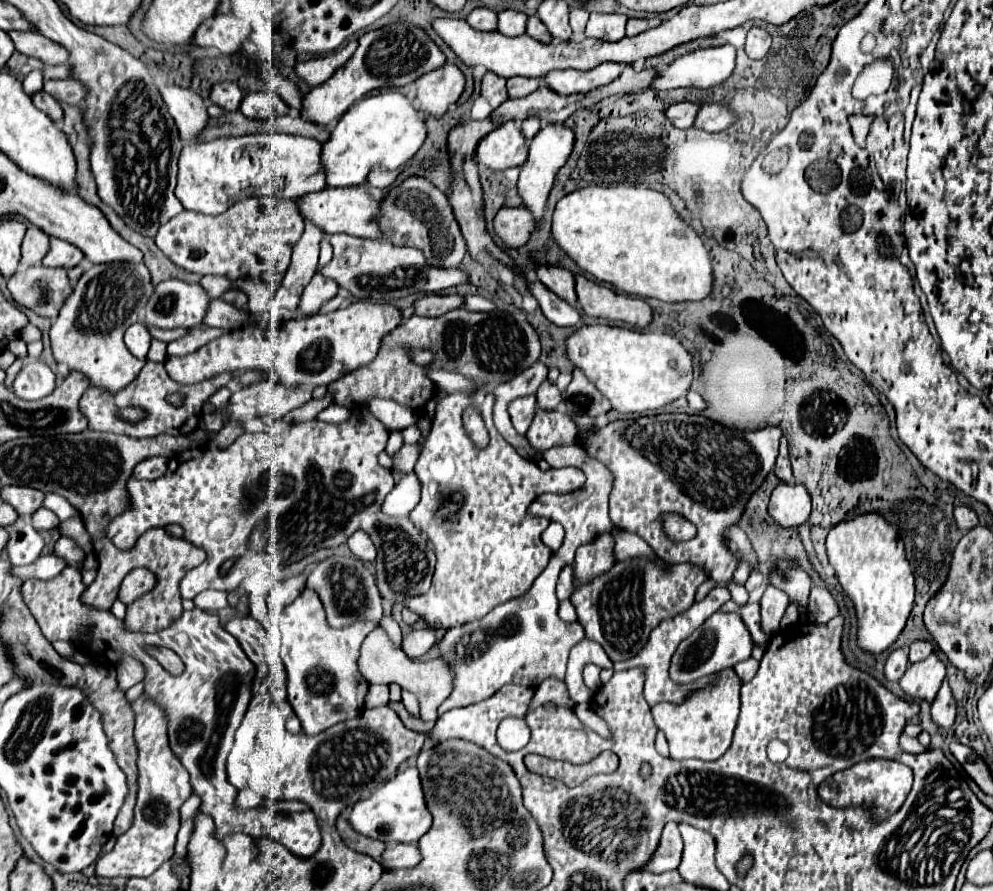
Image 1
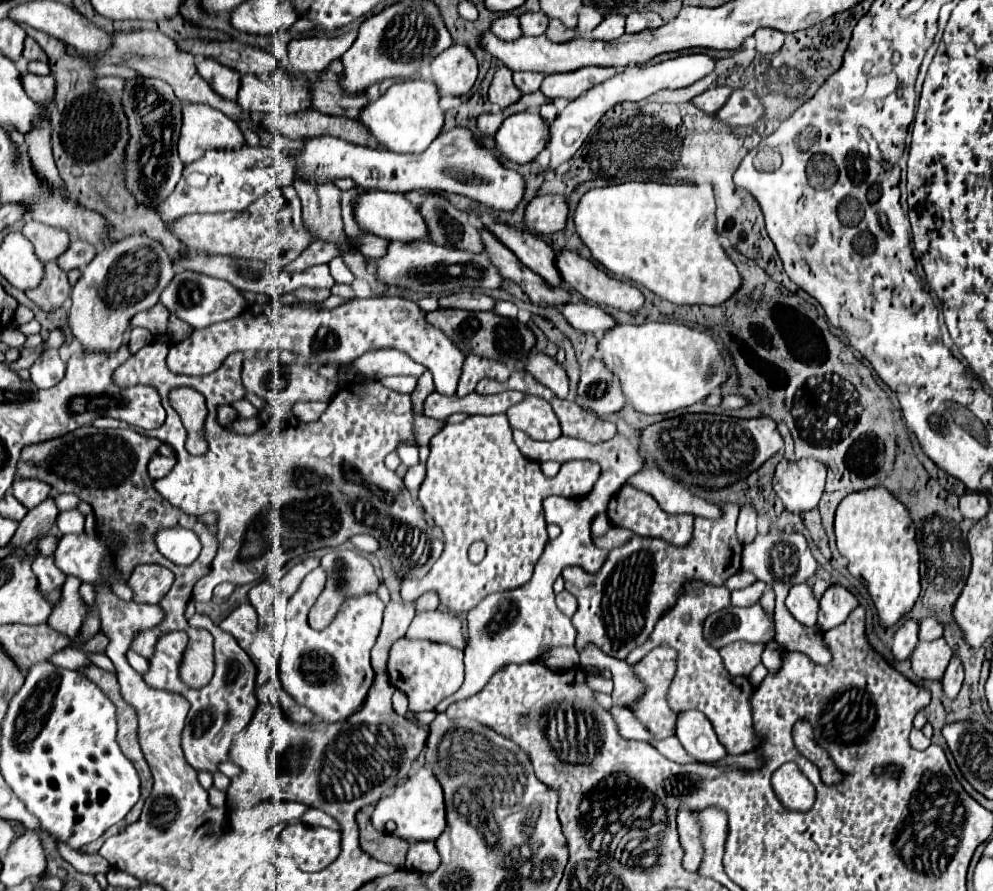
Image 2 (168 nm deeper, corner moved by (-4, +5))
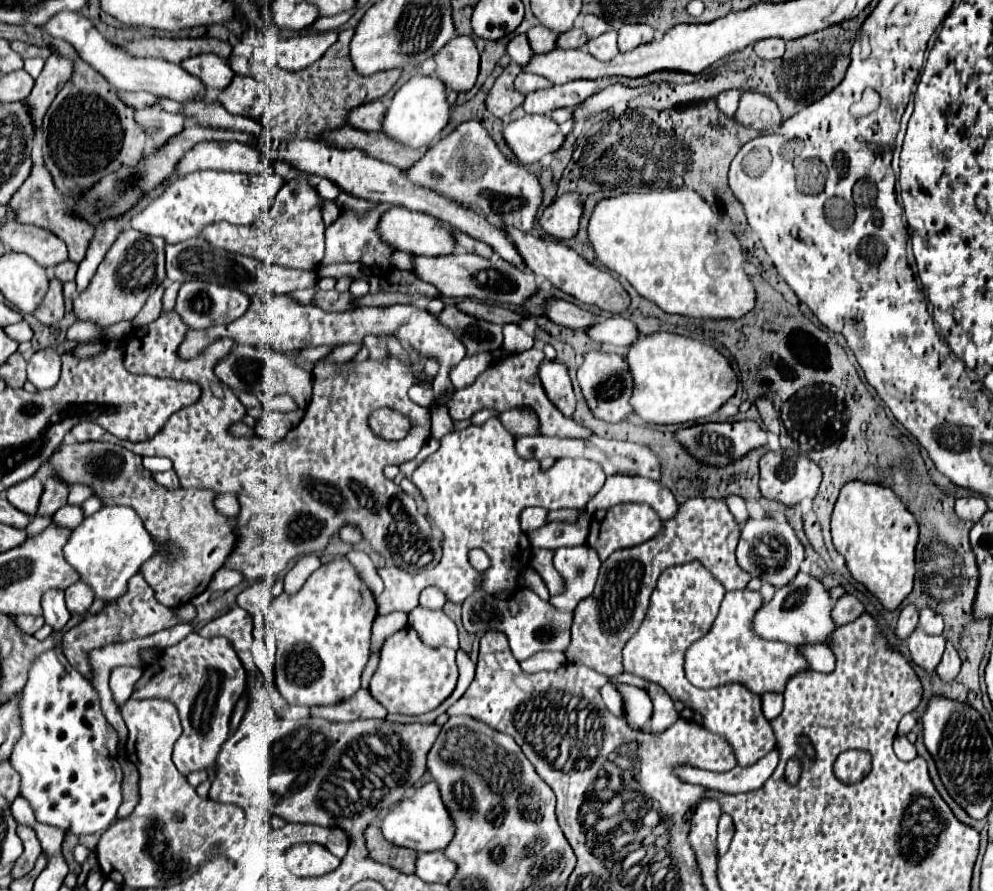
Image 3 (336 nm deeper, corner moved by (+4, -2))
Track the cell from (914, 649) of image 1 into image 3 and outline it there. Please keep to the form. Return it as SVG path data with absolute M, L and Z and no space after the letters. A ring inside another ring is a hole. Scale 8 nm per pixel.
M923 609L919 615L919 627L929 635L941 635L943 633L943 617L931 609Z

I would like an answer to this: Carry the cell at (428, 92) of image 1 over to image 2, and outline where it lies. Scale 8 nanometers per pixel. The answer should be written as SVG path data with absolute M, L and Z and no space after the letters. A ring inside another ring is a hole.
M453 44L431 64L433 80L443 96L467 94L477 80L477 58L465 44Z

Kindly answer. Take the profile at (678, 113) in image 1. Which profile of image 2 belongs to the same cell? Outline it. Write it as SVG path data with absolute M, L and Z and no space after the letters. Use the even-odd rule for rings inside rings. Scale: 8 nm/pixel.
M721 86L721 88L711 88L709 92L699 94L697 98L693 98L693 104L699 106L705 114L715 114L731 96L731 88L729 86Z

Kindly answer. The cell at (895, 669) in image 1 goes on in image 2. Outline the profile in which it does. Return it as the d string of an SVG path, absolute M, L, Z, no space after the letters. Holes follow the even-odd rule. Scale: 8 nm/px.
M909 618L903 622L903 626L895 632L895 638L893 638L893 654L897 660L905 660L911 656L913 652L913 646L917 646L919 638L917 638L917 632L919 632L919 622Z

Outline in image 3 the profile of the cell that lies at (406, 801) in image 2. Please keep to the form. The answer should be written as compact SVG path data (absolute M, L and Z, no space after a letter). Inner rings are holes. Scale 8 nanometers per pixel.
M429 781L429 783L421 785L411 797L401 799L381 819L381 833L389 843L415 849L417 853L445 849L449 845L451 837L453 837L453 831L455 831L453 821L451 821L445 805L441 801L441 795L439 795L439 789L437 789L435 781Z

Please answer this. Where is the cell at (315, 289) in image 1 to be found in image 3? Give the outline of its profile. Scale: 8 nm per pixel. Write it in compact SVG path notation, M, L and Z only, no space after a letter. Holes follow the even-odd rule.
M193 237L187 241L181 241L177 245L167 245L165 247L167 255L167 279L169 281L207 281L207 283L217 283L217 285L227 285L233 289L241 289L249 297L255 293L277 293L277 295L287 295L297 289L313 289L317 285L317 271L309 273L303 269L287 269L287 267L277 267L277 265L263 265L257 259L249 259L219 247L209 245L201 237Z

